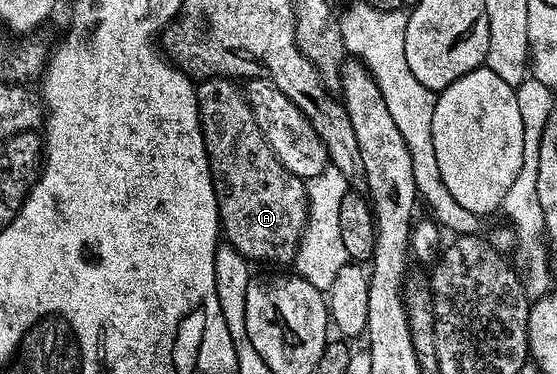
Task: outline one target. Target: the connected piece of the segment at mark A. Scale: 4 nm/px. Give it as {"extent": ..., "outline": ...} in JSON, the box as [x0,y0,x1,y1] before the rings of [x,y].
{"extent":[195,77,307,264],"outline":[[[216,77],[213,79],[198,80],[195,88],[197,93],[197,101],[199,102],[199,128],[203,131],[203,140],[205,141],[205,149],[207,150],[207,160],[209,161],[209,169],[211,170],[211,180],[215,186],[215,196],[217,197],[217,205],[219,206],[219,222],[221,224],[221,235],[226,242],[230,243],[233,249],[237,249],[237,253],[241,253],[252,264],[255,263],[287,263],[290,264],[294,260],[295,255],[299,251],[299,244],[302,241],[303,230],[306,229],[307,223],[307,185],[304,180],[297,178],[293,173],[289,173],[289,169],[285,169],[285,165],[281,165],[281,161],[273,153],[273,149],[269,145],[269,141],[265,141],[263,129],[257,125],[257,121],[253,117],[253,109],[247,100],[247,92],[234,78]]]}

